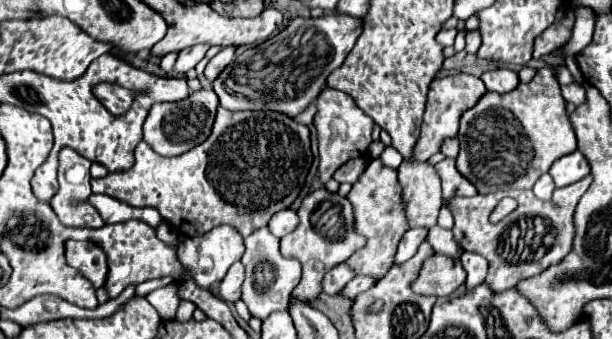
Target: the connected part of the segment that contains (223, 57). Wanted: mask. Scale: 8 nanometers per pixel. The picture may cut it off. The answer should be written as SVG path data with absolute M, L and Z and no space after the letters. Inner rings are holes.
M225 47L225 49L221 49L221 51L207 63L207 67L205 67L205 77L207 77L209 81L213 81L213 79L233 61L233 57L235 57L235 47Z

